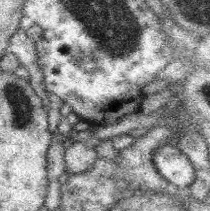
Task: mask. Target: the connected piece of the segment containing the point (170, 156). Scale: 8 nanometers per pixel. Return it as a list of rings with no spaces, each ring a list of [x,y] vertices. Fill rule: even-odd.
[[[174,143],[163,145],[154,150],[153,162],[158,173],[178,187],[184,193],[189,191],[194,181],[193,163],[184,155]]]

